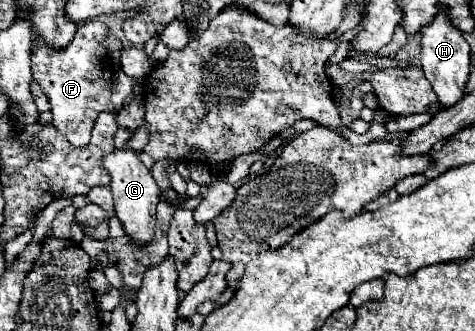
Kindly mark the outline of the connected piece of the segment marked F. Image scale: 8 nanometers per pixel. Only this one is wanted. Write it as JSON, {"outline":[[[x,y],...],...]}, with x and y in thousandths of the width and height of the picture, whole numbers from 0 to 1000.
{"outline":[[[192,57],[162,82],[158,118],[145,130],[141,148],[116,154],[91,130],[74,130],[74,148],[65,160],[69,245],[103,293],[112,341],[107,372],[154,444],[183,444],[204,347],[217,335],[238,335],[238,202],[234,190],[221,190],[225,154],[213,136],[221,112],[225,76],[217,76],[204,57]]]}

